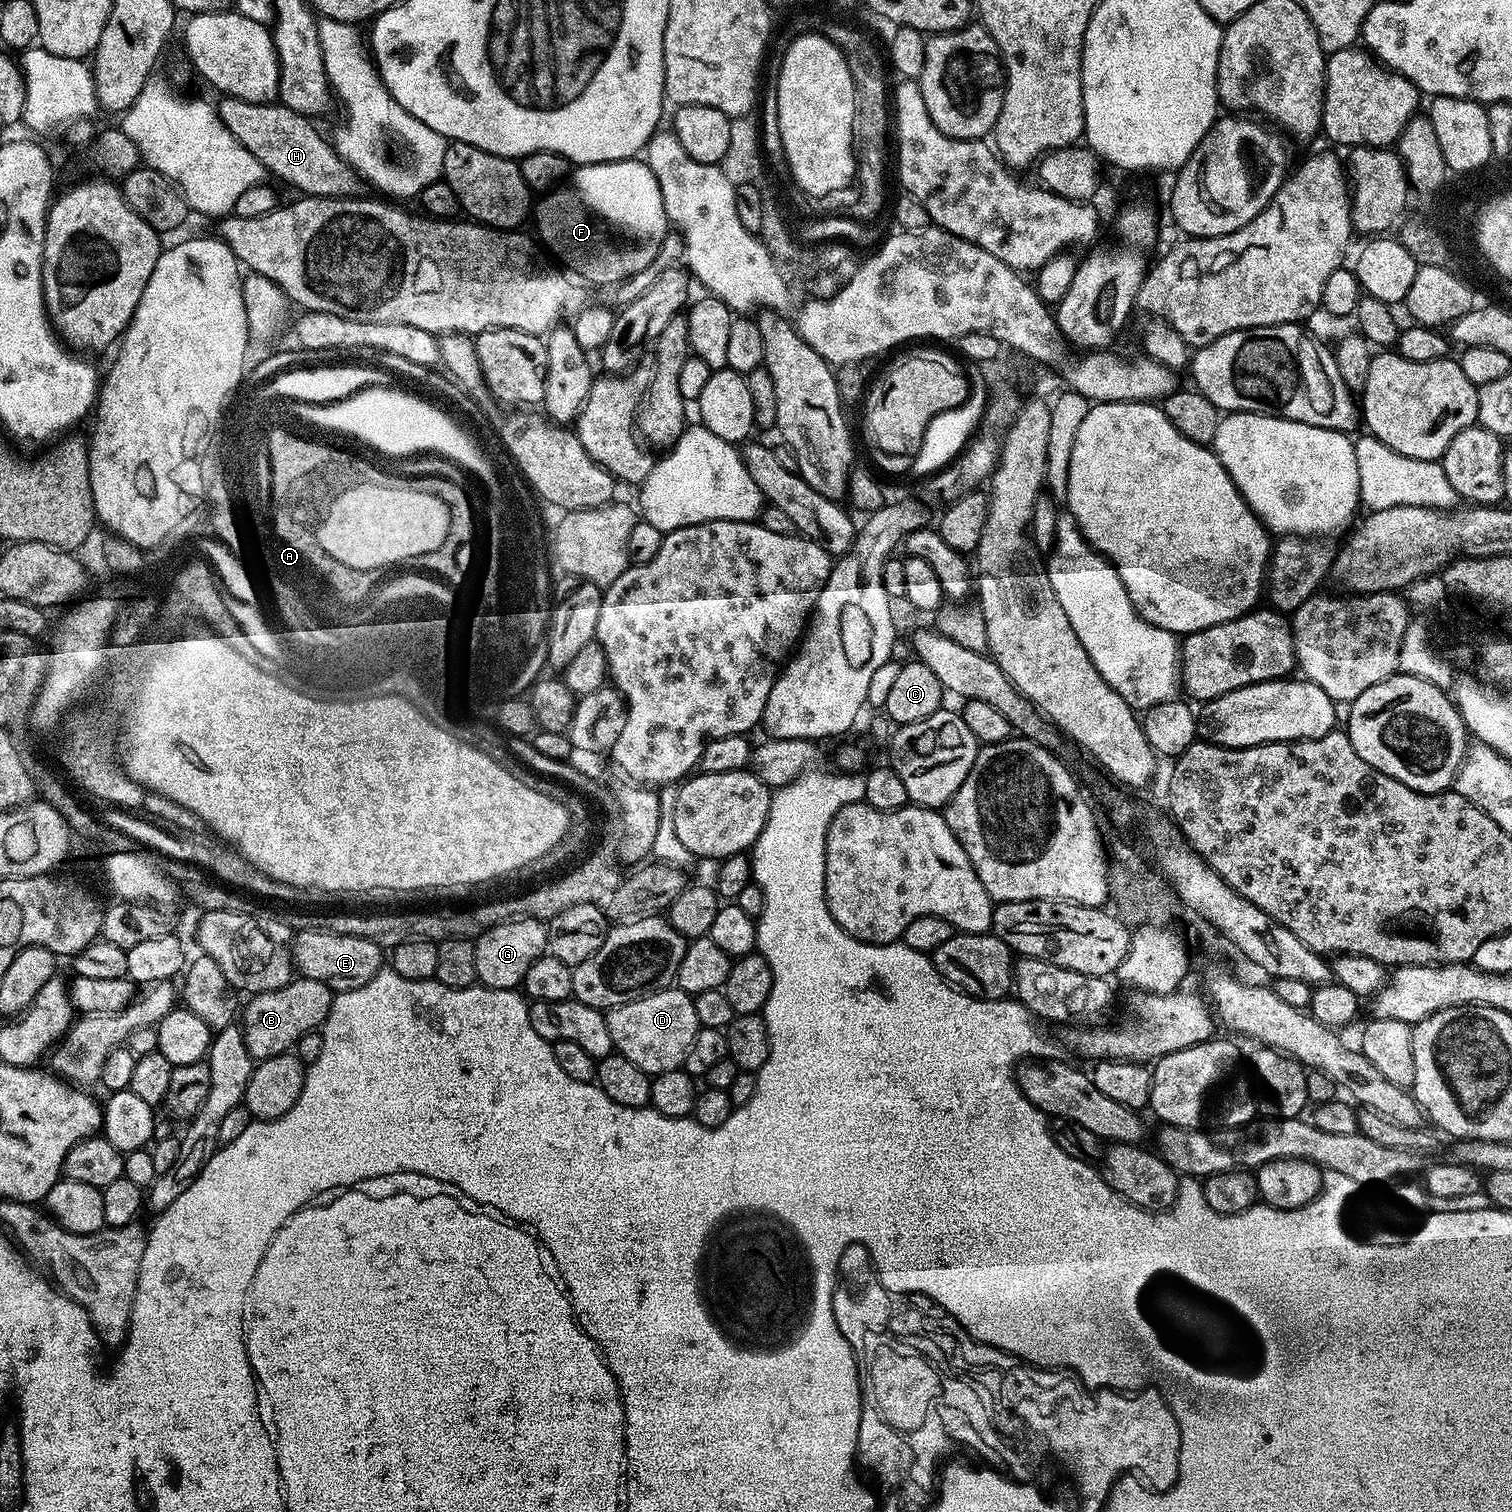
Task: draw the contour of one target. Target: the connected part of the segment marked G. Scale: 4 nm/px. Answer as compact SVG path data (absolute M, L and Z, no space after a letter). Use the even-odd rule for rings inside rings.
M529 918L503 919L493 923L475 941L478 962L477 981L483 987L519 989L526 978L526 970L534 966L539 956L545 955L548 946L548 929L539 920Z

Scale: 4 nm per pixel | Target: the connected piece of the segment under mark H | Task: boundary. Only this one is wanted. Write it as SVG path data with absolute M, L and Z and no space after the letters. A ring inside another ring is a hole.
M224 96L221 104L215 105L222 126L238 138L258 162L262 162L265 173L277 176L284 184L297 188L305 196L335 196L356 198L361 195L362 181L349 164L341 158L331 143L315 128L307 116L290 110L279 102L259 104L246 102L242 98Z

